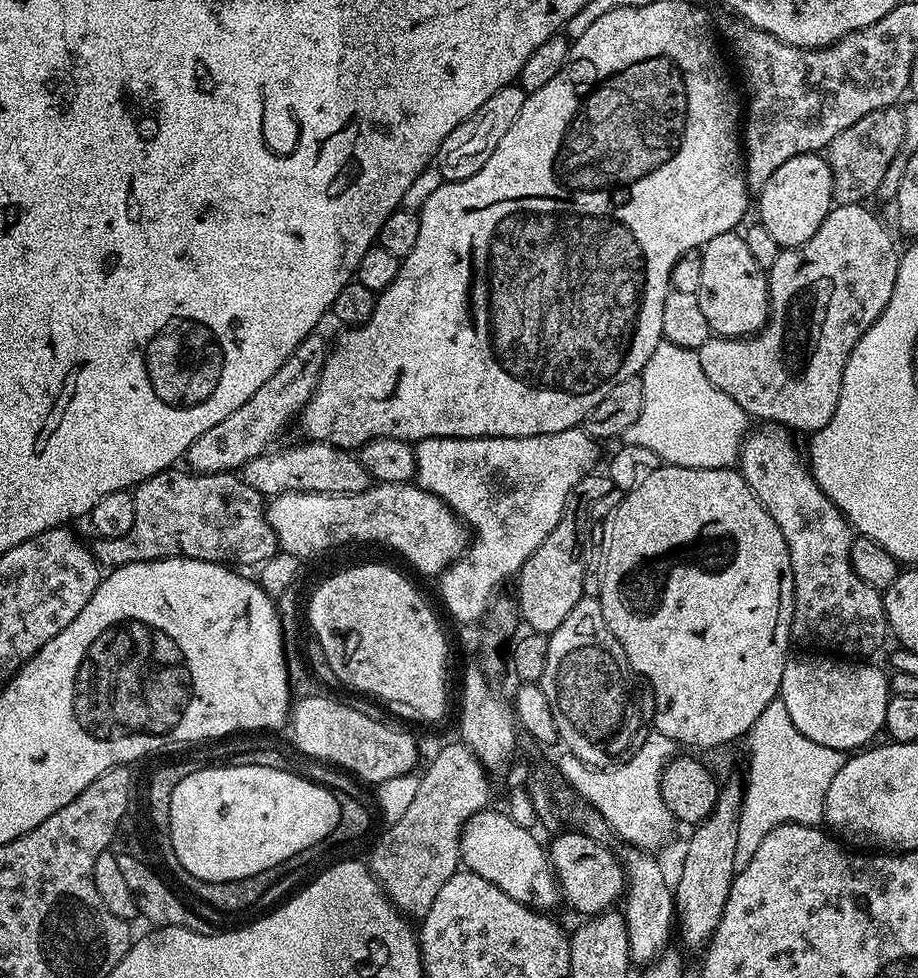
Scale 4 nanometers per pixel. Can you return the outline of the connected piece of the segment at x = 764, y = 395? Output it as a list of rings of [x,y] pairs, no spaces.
[[[836,204],[826,214],[822,226],[818,226],[818,230],[814,230],[814,234],[805,244],[801,244],[799,248],[783,249],[778,254],[778,262],[774,262],[774,266],[767,269],[768,323],[759,332],[747,338],[729,338],[713,334],[698,349],[706,378],[710,378],[712,385],[718,390],[722,390],[722,394],[734,398],[734,402],[738,402],[738,406],[742,406],[742,410],[748,413],[749,417],[756,419],[757,416],[757,421],[783,424],[785,428],[795,430],[797,433],[800,431],[811,434],[822,430],[822,426],[826,426],[826,422],[830,422],[830,418],[834,418],[834,410],[838,406],[838,398],[842,394],[842,374],[846,370],[846,362],[850,358],[858,338],[862,338],[862,334],[866,334],[866,330],[870,330],[870,326],[879,318],[882,310],[886,310],[886,302],[890,302],[890,294],[894,294],[894,282],[898,278],[900,257],[901,253],[898,248],[896,252],[896,244],[892,241],[891,234],[884,229],[883,222],[868,209],[868,206],[864,204]]]

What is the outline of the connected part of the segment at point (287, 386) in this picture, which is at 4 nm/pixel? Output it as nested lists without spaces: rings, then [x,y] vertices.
[[[320,334],[308,336],[274,370],[274,375],[262,382],[234,414],[222,418],[218,426],[210,426],[206,434],[198,434],[194,442],[190,442],[186,453],[187,467],[193,472],[236,472],[243,469],[246,462],[258,458],[264,452],[269,451],[277,443],[276,439],[288,428],[288,423],[295,421],[301,410],[306,406],[306,402],[314,394],[316,383],[320,380],[320,375],[324,369],[324,361],[328,358],[329,345],[324,345],[324,340]]]

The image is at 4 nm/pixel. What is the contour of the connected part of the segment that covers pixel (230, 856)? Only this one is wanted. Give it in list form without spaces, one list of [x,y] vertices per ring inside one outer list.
[[[228,762],[223,766],[200,766],[197,772],[196,769],[189,771],[182,782],[174,786],[166,835],[172,839],[177,865],[183,871],[208,883],[249,878],[329,839],[338,826],[341,797],[331,788],[307,780],[303,775],[295,776],[284,768],[271,768],[268,764],[271,763]]]

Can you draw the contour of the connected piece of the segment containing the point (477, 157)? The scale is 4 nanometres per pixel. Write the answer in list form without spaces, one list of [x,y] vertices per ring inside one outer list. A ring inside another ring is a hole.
[[[510,83],[498,90],[498,94],[490,94],[490,98],[486,98],[486,102],[482,102],[482,106],[478,106],[478,110],[470,114],[470,118],[466,118],[457,128],[450,130],[450,134],[446,134],[434,161],[435,168],[445,182],[465,180],[470,178],[470,174],[478,174],[478,170],[486,166],[486,158],[490,158],[490,154],[494,154],[494,146],[502,142],[502,134],[506,134],[506,130],[514,126],[514,118],[518,118],[522,111],[525,95],[519,83]]]

